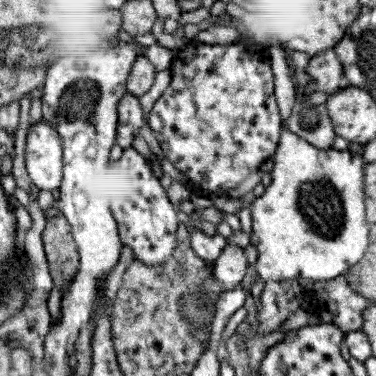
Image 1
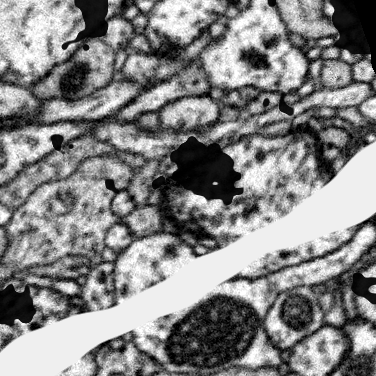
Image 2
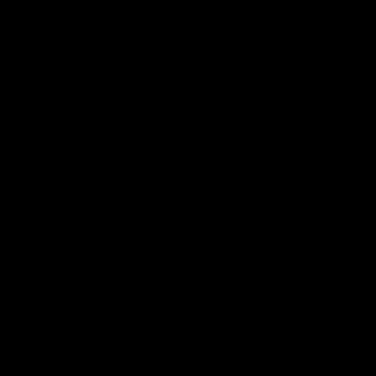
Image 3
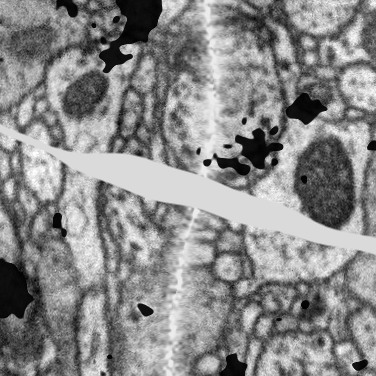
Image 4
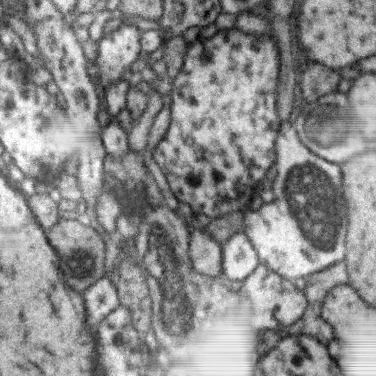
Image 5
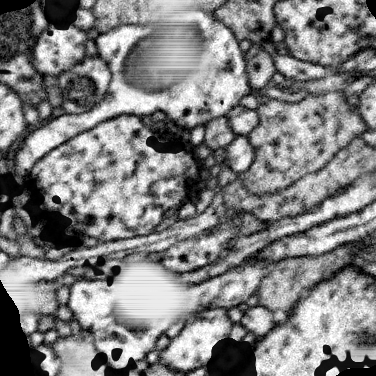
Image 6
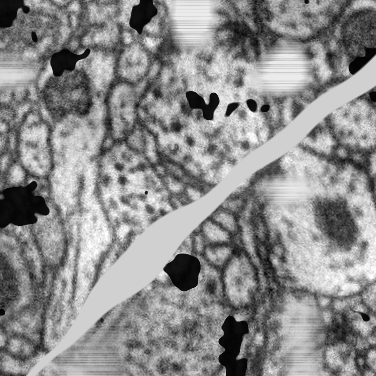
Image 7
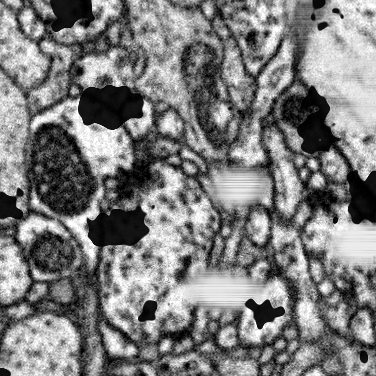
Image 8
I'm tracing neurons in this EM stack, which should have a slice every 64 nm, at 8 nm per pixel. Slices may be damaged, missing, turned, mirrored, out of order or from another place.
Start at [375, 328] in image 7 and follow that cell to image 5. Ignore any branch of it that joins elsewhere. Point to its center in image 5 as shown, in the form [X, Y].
[311, 323]

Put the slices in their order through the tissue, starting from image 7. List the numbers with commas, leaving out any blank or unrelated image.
7, 1, 4, 6, 2, 8, 5

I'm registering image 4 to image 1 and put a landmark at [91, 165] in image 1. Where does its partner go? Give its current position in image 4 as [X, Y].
[88, 185]

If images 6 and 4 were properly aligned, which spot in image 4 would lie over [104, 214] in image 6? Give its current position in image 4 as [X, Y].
[198, 98]

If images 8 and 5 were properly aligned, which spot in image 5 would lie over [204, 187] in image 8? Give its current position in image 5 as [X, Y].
[172, 189]

